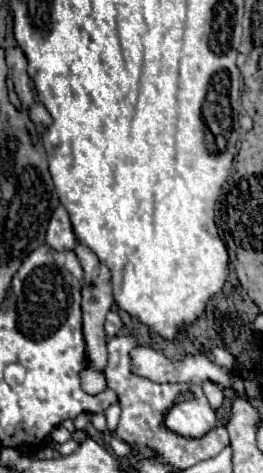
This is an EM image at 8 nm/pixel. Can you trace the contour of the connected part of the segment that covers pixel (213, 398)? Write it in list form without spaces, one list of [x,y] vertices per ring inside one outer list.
[[[205,381],[205,383],[203,383],[203,391],[205,391],[205,397],[207,397],[209,405],[211,405],[213,409],[219,409],[221,403],[223,403],[223,391],[219,389],[219,385]]]

